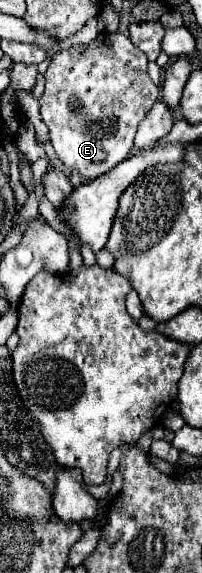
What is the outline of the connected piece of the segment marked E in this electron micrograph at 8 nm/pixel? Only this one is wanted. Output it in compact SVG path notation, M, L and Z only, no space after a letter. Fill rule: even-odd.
M101 32L89 44L61 50L51 58L49 68L43 76L45 76L45 90L43 96L39 98L41 120L49 128L49 138L59 160L67 168L81 172L85 178L97 178L105 174L129 156L139 122L145 118L149 108L159 98L159 86L155 86L147 74L145 54L141 54L141 50L133 46L129 36L121 32L115 34Z

